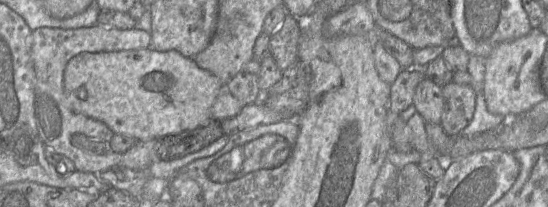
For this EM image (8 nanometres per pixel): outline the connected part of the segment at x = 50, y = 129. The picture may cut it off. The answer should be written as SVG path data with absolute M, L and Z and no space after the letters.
M96 24L92 27L72 30L38 28L32 31L30 54L35 72L34 113L38 137L45 147L69 158L73 162L76 171L99 173L119 167L122 158L120 153L107 149L102 154L93 154L72 144L71 138L75 134L82 134L95 141L109 143L114 133L103 122L72 111L64 91L64 70L68 62L81 53L139 50L149 47L151 47L150 33L135 28L119 30Z

